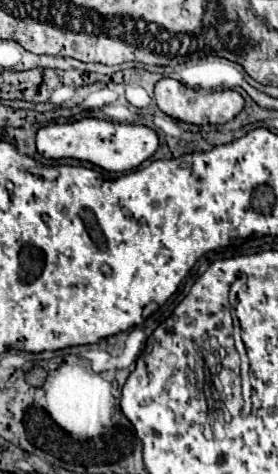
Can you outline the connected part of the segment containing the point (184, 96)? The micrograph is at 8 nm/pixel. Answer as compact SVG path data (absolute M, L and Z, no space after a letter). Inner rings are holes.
M164 77L156 83L156 89L154 89L154 95L156 95L156 103L158 107L170 115L172 119L178 119L178 121L184 121L184 123L194 123L194 125L206 125L206 123L212 123L212 125L218 125L218 123L226 123L230 119L234 119L242 107L244 107L244 99L238 91L232 91L232 89L222 89L222 91L214 91L214 93L200 93L196 89L188 89L184 87L182 83L170 79L170 77Z

